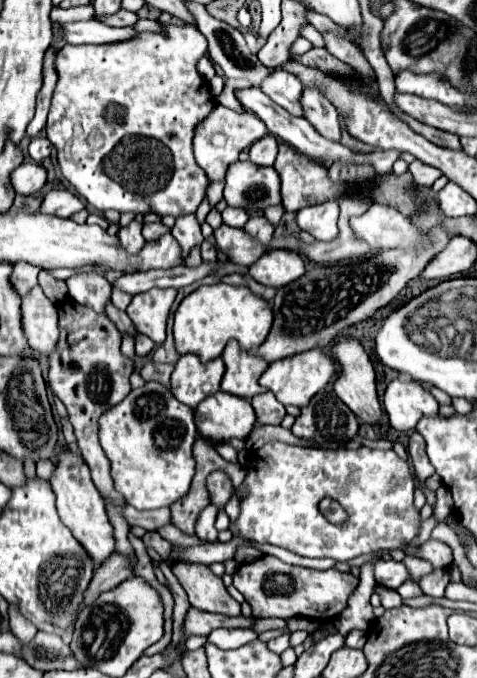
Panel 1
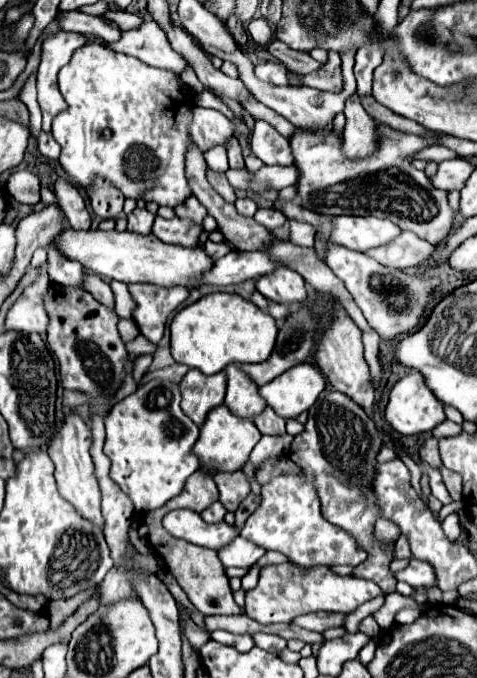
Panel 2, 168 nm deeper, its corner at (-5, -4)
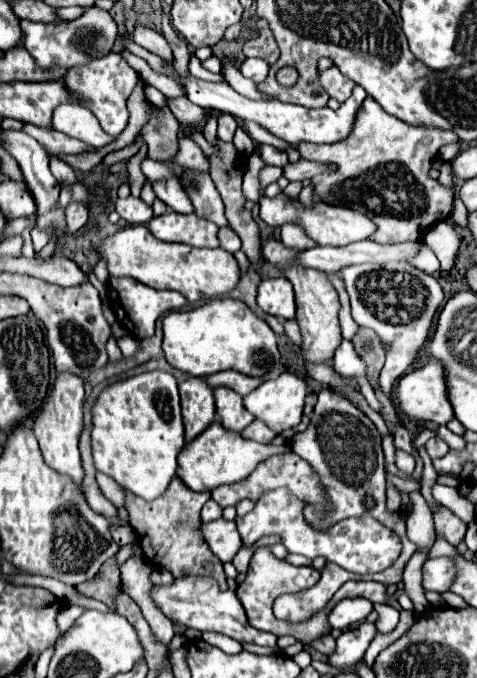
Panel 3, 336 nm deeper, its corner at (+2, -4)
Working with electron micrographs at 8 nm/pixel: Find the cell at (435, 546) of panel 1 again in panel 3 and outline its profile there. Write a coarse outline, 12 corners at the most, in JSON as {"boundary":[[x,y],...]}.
{"boundary":[[424,446],[419,448],[423,459],[422,496],[428,504],[436,504],[432,500],[430,488],[436,482],[436,472],[432,470],[432,460]]}

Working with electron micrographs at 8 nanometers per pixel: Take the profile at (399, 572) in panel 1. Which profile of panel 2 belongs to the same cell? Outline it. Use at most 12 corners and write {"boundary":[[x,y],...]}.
{"boundary":[[411,558],[407,568],[393,572],[397,582],[413,588],[435,584],[427,562]]}

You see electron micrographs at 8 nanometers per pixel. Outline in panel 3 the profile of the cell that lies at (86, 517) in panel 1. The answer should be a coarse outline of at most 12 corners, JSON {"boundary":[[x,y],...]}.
{"boundary":[[84,380],[56,382],[34,420],[46,464],[84,478],[78,440]]}

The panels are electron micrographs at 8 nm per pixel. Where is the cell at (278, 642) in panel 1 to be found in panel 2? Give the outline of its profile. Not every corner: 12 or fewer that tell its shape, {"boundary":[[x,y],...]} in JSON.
{"boundary":[[253,634],[255,646],[279,654],[287,640],[275,634]]}

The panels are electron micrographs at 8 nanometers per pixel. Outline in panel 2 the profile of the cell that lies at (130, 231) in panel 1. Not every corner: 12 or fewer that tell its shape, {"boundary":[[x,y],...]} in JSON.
{"boundary":[[137,208],[129,214],[129,232],[151,234],[151,212]]}

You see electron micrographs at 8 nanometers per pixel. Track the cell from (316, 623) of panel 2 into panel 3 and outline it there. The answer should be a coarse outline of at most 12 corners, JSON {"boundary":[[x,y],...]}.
{"boundary":[[342,600],[330,614],[332,628],[364,622],[372,604]]}

